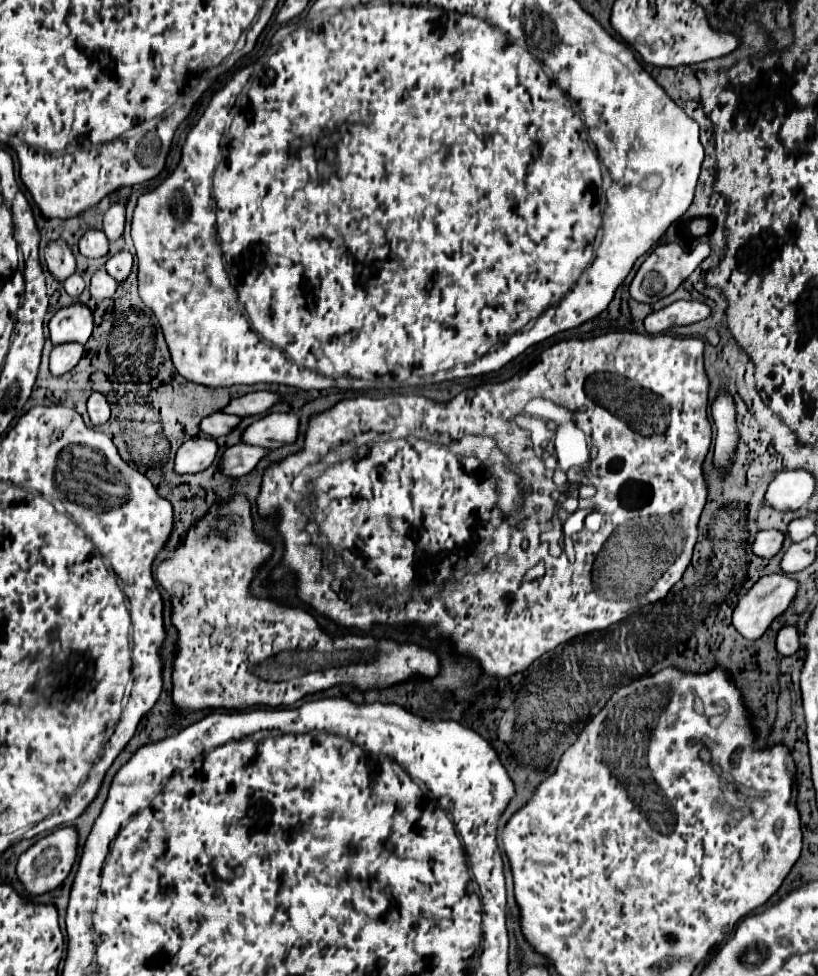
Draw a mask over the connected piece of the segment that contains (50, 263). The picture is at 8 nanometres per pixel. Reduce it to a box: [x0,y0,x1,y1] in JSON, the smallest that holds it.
[46,241,76,283]

